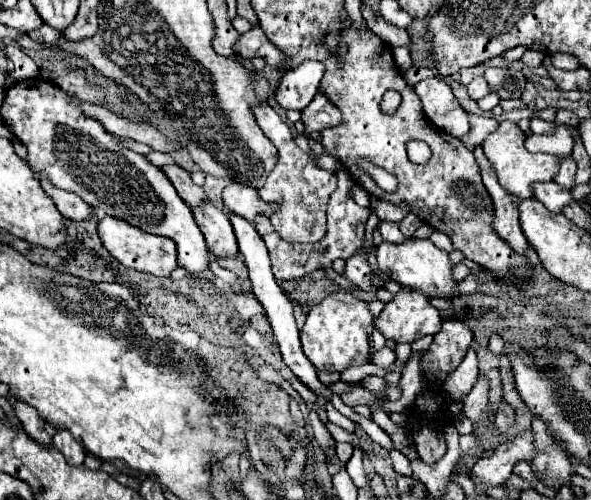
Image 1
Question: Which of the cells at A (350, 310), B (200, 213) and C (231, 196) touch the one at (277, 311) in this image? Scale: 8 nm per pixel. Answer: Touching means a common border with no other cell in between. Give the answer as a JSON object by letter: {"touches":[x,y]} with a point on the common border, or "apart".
{"A":{"touches":[305,355]},"B":{"touches":[233,232]},"C":{"touches":[240,217]}}

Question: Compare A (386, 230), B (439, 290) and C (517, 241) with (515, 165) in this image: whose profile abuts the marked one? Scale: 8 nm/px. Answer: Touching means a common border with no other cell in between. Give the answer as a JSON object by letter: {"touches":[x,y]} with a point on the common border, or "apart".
{"A":"apart","B":"apart","C":{"touches":[496,175]}}

